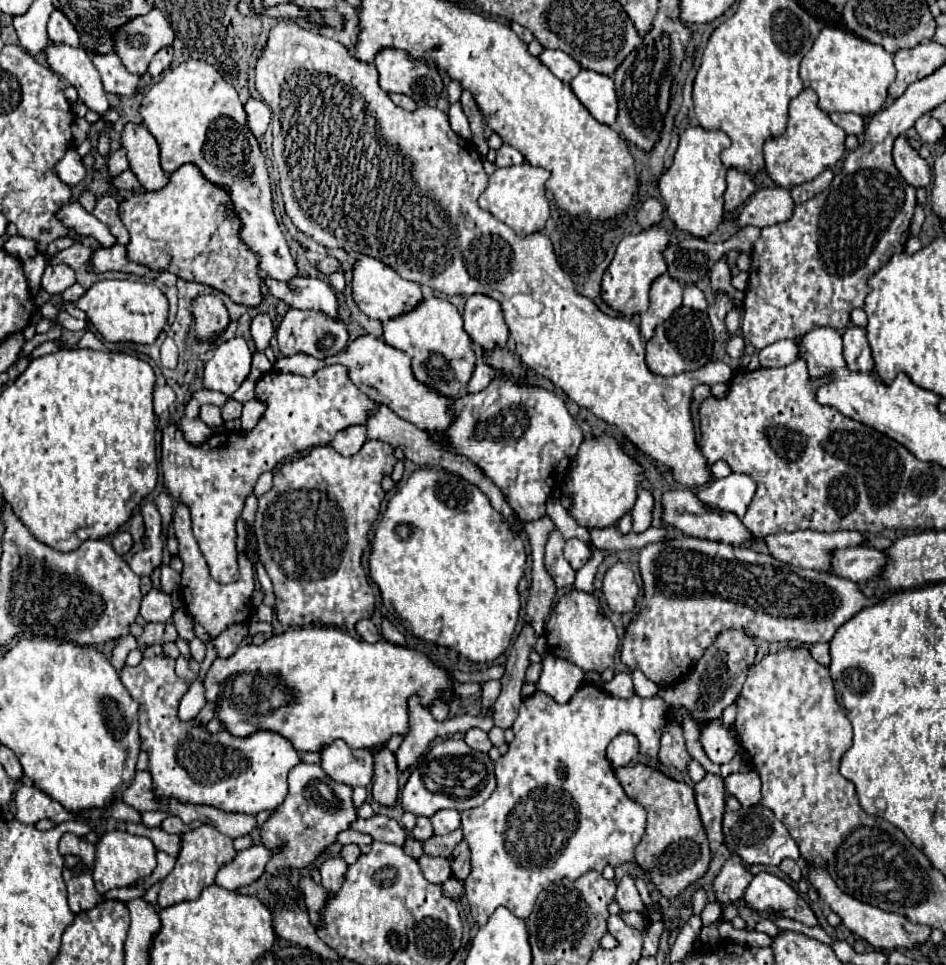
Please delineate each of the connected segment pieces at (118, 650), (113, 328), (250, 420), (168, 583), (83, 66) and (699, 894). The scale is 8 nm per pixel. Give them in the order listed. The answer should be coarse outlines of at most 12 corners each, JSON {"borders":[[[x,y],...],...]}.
{"borders":[[[126,635],[116,641],[112,665],[124,667],[128,651],[136,649],[136,639]],[[98,281],[76,303],[106,341],[154,343],[154,283]],[[246,401],[242,409],[242,431],[258,423],[264,413],[264,403]],[[161,564],[160,590],[171,594],[179,589],[181,576]],[[50,43],[50,69],[78,89],[80,101],[110,111],[98,69],[82,47]],[[706,887],[694,891],[694,913],[702,913],[708,903]]]}

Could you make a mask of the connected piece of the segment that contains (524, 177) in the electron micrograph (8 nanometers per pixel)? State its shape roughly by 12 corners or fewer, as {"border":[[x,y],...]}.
{"border":[[530,163],[496,169],[478,205],[520,237],[550,217]]}

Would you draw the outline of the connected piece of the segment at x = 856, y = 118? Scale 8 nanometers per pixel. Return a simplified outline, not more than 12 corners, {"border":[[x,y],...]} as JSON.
{"border":[[832,113],[830,119],[848,135],[864,133],[864,119],[854,113]]}

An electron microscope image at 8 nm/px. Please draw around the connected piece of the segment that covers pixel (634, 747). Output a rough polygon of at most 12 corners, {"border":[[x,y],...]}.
{"border":[[620,733],[606,756],[612,767],[626,767],[638,755],[638,739]]}

